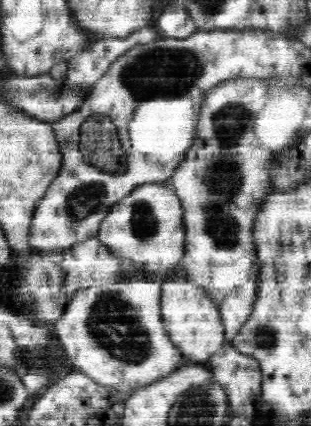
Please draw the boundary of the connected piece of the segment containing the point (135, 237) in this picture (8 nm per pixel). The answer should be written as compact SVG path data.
M142 185L111 207L98 231L98 242L107 252L126 262L132 262L136 270L145 272L148 278L163 284L168 271L174 270L185 255L184 210L172 185Z

